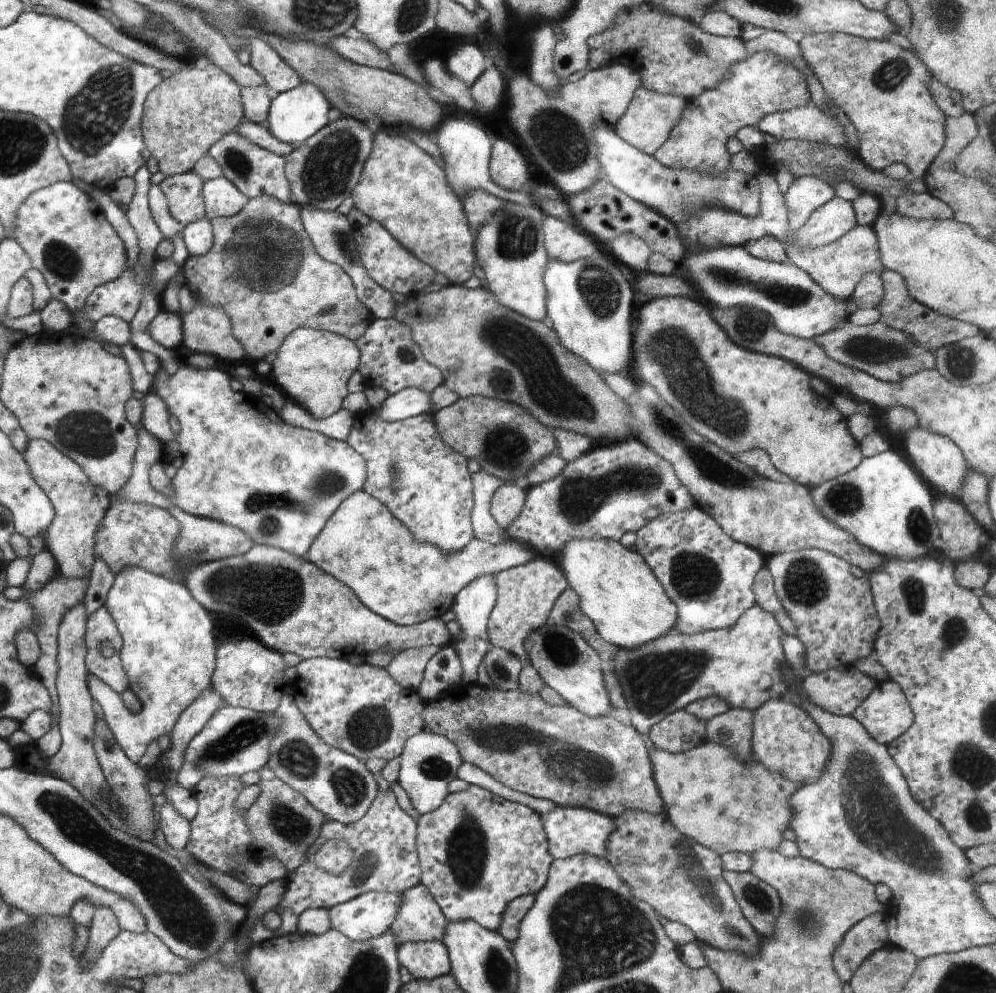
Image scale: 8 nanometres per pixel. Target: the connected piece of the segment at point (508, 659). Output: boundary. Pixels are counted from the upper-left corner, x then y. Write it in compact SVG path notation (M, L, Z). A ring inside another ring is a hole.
M491 646L484 655L483 662L492 681L492 688L499 691L518 689L519 674L524 664L528 664L528 661L520 660L499 646Z

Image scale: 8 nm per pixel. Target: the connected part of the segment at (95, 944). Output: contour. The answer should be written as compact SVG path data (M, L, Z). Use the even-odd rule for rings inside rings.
M96 906L96 912L89 928L88 948L84 952L84 956L90 960L90 963L100 956L100 952L120 934L121 930L120 922L110 908Z

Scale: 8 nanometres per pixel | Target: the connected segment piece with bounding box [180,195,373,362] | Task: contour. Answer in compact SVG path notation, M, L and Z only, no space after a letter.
M262 195L248 199L246 206L231 217L211 220L213 245L202 256L188 256L180 267L184 286L194 297L210 306L220 306L232 322L232 334L242 344L245 354L254 361L274 357L284 338L302 327L328 331L348 340L364 336L373 321L368 308L358 300L352 279L336 263L324 260L314 248L303 227L301 207L293 202L280 202L272 196Z

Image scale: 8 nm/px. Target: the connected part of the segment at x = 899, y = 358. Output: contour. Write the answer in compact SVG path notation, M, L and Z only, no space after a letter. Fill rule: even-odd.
M880 321L863 326L848 322L838 329L811 340L816 342L832 360L867 372L870 376L884 382L902 382L903 378L918 374L922 370L934 369L936 364L935 353L920 346L910 334L902 330L894 330Z

